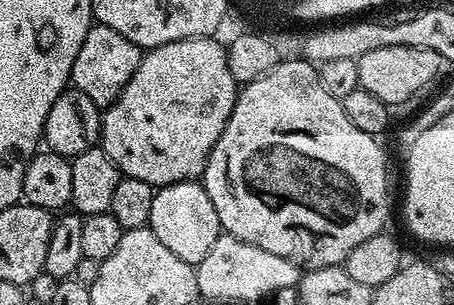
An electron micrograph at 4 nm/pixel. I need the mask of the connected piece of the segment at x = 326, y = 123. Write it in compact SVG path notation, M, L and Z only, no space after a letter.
M285 58L267 74L263 74L263 78L255 78L238 91L231 118L223 134L219 134L219 142L215 142L205 163L203 183L207 190L207 198L211 198L215 214L219 214L219 222L228 235L243 242L251 242L251 246L259 246L259 250L271 250L271 254L279 254L305 270L331 268L345 261L351 250L359 246L359 242L367 242L367 238L383 231L385 223L389 220L389 164L385 161L381 142L376 136L363 134L363 130L358 130L351 123L351 118L347 118L340 99L326 90L321 81L320 71L310 61Z

